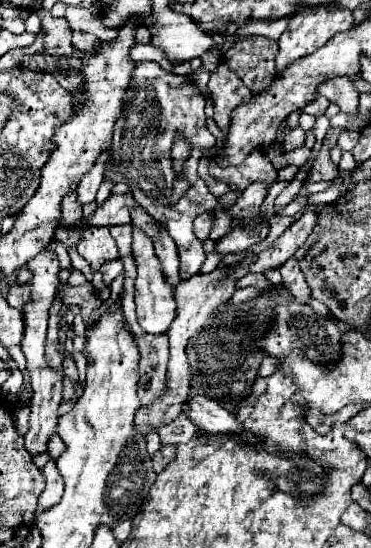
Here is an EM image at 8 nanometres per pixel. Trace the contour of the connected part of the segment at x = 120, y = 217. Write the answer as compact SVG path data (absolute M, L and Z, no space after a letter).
M131 194L121 196L109 196L91 216L83 216L75 228L89 228L89 226L117 226L117 224L129 224L129 210L137 206L135 198Z

